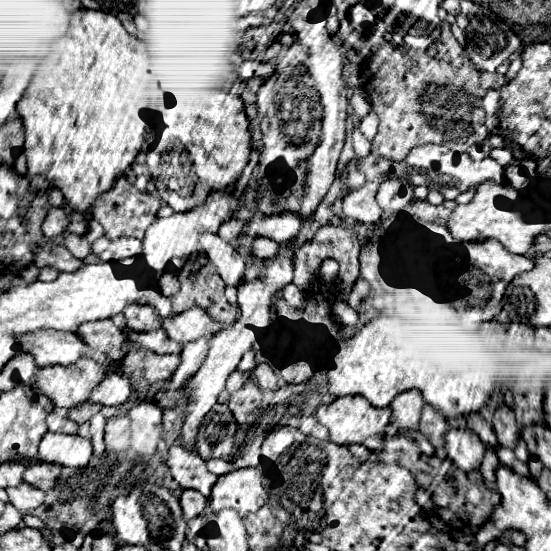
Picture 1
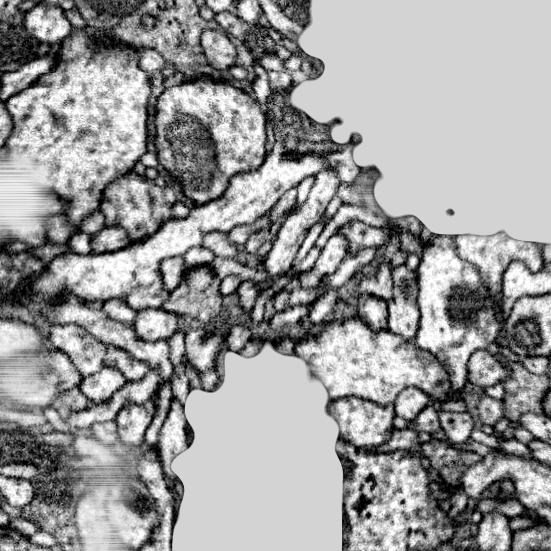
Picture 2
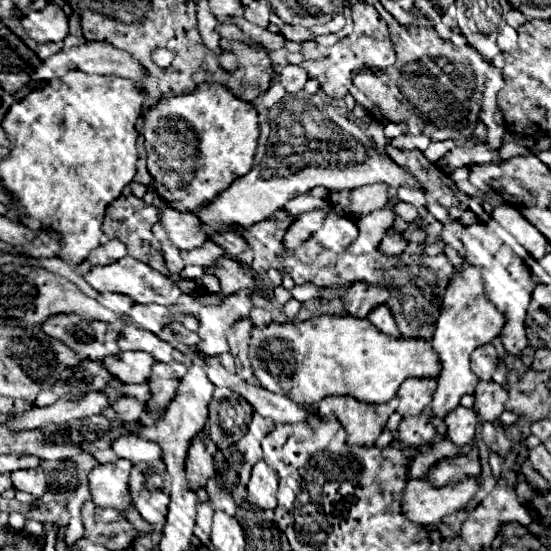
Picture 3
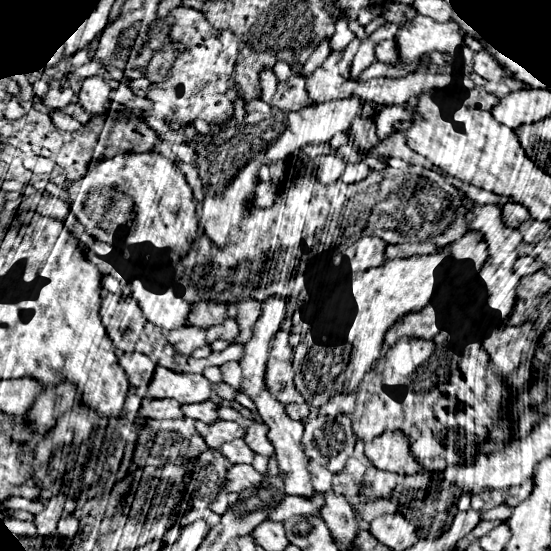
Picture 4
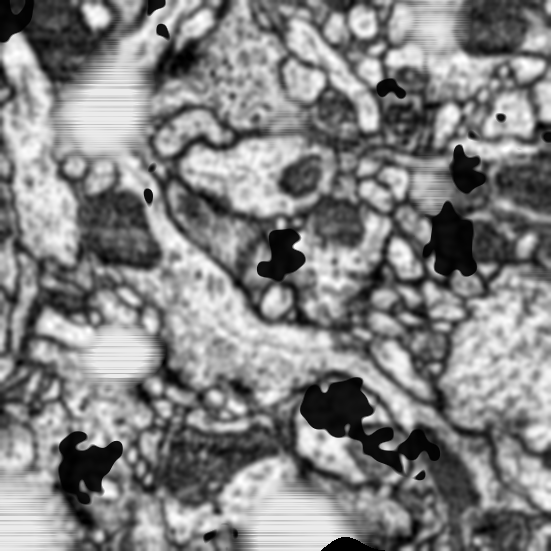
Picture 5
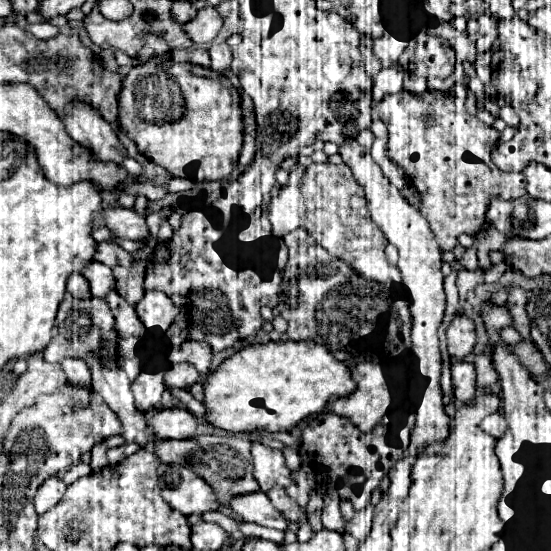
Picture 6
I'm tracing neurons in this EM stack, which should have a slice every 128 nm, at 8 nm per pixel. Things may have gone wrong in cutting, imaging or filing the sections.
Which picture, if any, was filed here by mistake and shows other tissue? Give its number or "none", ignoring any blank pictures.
none

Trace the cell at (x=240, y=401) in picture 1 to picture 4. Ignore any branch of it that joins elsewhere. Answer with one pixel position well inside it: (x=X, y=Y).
(x=280, y=378)

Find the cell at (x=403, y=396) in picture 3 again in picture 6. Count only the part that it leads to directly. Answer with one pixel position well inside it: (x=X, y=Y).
(x=462, y=335)

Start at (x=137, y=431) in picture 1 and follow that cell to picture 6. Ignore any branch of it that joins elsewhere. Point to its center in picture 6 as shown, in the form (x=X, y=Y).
(x=196, y=353)

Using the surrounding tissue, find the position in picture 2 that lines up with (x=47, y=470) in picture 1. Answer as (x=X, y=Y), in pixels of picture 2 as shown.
(x=37, y=463)

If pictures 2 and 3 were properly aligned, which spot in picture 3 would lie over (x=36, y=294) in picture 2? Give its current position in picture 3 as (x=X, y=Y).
(x=43, y=293)

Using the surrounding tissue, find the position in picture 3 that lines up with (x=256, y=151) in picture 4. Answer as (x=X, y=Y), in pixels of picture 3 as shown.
(x=335, y=160)

